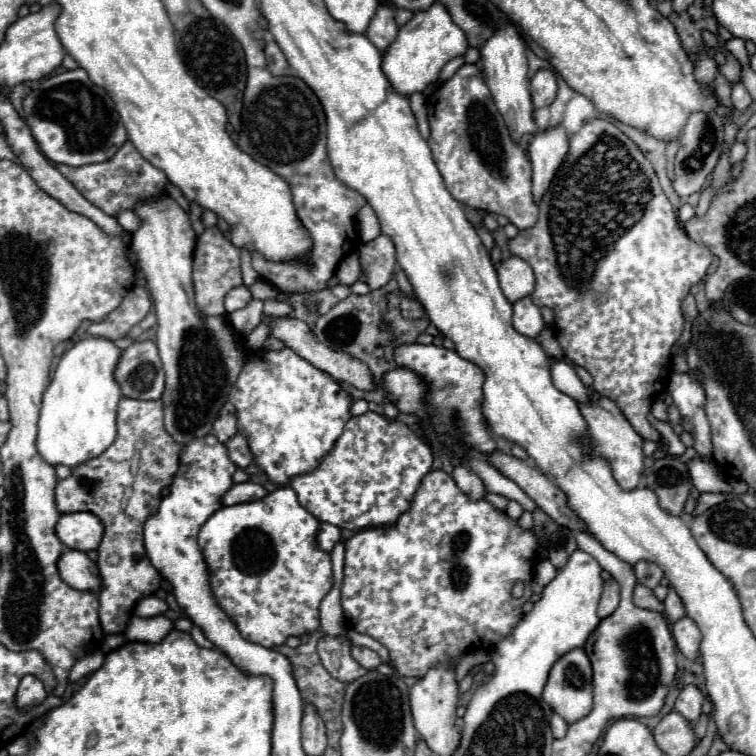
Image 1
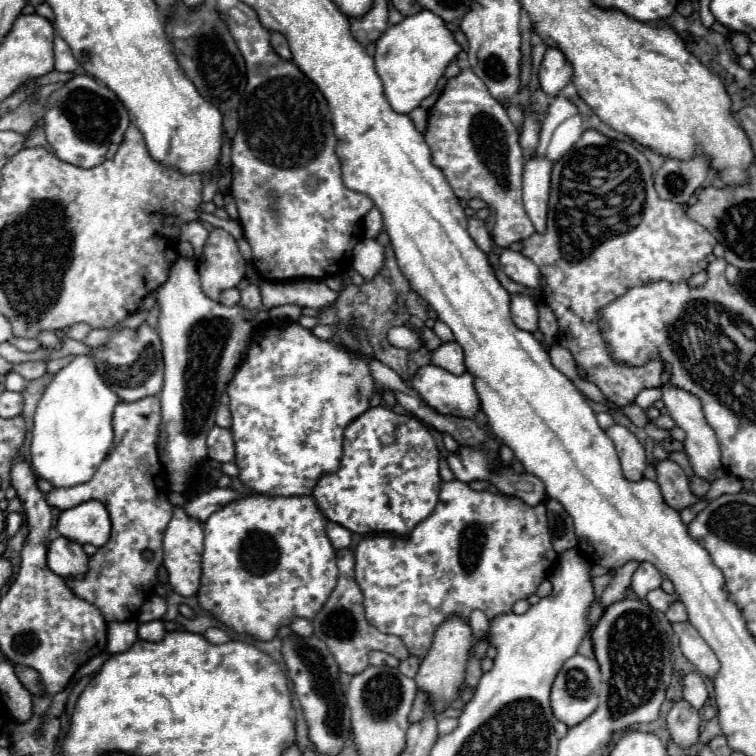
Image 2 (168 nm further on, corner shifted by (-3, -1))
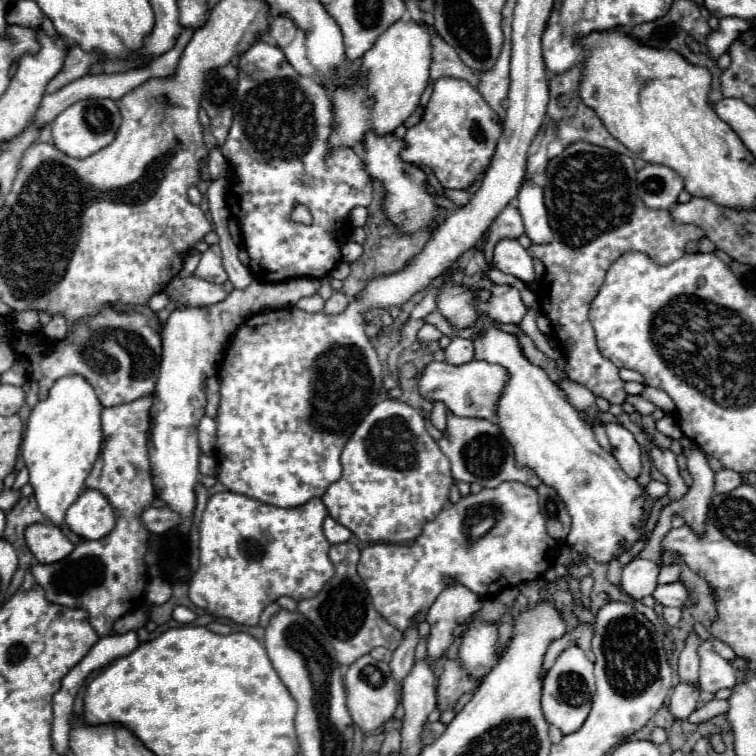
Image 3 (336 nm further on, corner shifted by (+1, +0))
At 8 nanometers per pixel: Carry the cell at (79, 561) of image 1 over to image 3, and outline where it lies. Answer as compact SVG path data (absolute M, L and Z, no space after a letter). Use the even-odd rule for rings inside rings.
M34 524L26 528L26 542L40 564L60 562L74 550L74 544L62 534L62 530L50 524Z

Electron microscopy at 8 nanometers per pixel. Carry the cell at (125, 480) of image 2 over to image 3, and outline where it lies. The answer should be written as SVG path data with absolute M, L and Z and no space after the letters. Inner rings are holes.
M144 396L102 410L104 442L100 456L86 478L86 488L100 490L108 498L116 512L114 530L100 540L80 542L74 552L60 562L32 566L36 582L46 590L46 598L54 604L84 608L90 614L90 624L98 636L114 634L112 624L140 606L148 580L144 554L150 530L142 524L142 512L150 508L156 498L148 460L150 406L152 396Z

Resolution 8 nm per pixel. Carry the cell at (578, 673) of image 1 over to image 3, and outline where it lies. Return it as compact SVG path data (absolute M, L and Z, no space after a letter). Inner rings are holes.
M576 646L564 650L558 656L558 660L554 662L554 666L548 670L546 678L544 678L542 710L544 710L546 720L550 724L558 726L562 730L562 734L576 732L584 724L584 720L586 720L586 716L590 712L594 690L596 690L596 684L594 684L594 664Z

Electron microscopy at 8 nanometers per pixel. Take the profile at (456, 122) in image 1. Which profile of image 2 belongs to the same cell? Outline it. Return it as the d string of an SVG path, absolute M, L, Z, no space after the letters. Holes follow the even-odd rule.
M464 69L458 77L446 83L440 99L428 113L428 129L424 131L424 139L432 151L432 163L444 173L448 185L456 193L458 199L482 199L496 211L496 225L492 229L492 239L500 247L508 247L522 239L528 239L534 233L532 221L528 219L522 205L522 167L524 157L518 145L518 131L514 123L508 119L506 109L498 103L490 91L484 87L484 81L478 79L470 69Z

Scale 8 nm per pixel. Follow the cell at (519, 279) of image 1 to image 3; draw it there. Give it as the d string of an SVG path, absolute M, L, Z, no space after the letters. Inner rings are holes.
M500 240L494 248L494 266L504 274L512 274L526 284L536 282L532 258L518 244L518 240Z

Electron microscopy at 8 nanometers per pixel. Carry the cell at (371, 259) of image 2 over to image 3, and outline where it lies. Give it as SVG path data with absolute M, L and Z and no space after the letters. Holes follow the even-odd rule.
M346 242L346 244L342 246L342 258L344 258L344 262L348 262L348 264L356 262L356 258L360 258L360 254L364 254L364 248L362 248L362 244L358 244L358 242Z

